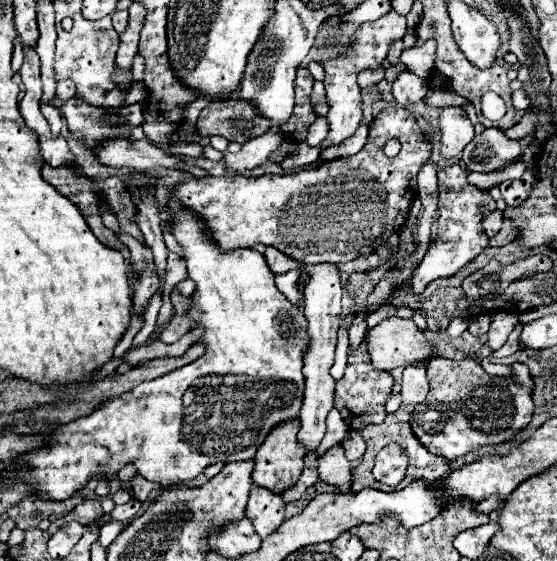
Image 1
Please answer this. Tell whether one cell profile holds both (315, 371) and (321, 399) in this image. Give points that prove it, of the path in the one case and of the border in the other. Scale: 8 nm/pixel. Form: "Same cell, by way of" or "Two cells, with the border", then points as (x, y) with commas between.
Same cell, by way of (315, 395)

